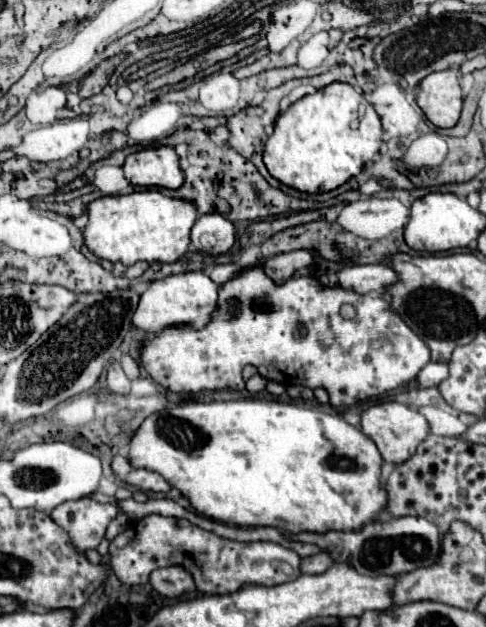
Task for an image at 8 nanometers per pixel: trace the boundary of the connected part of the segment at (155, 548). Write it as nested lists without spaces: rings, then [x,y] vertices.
[[[148,515],[140,521],[130,521],[126,531],[110,543],[110,565],[114,575],[126,585],[144,585],[150,581],[152,571],[180,565],[194,577],[196,589],[206,595],[234,593],[248,583],[276,587],[300,575],[300,557],[290,549],[264,541],[238,543],[222,539],[192,525],[188,519],[164,515]]]

